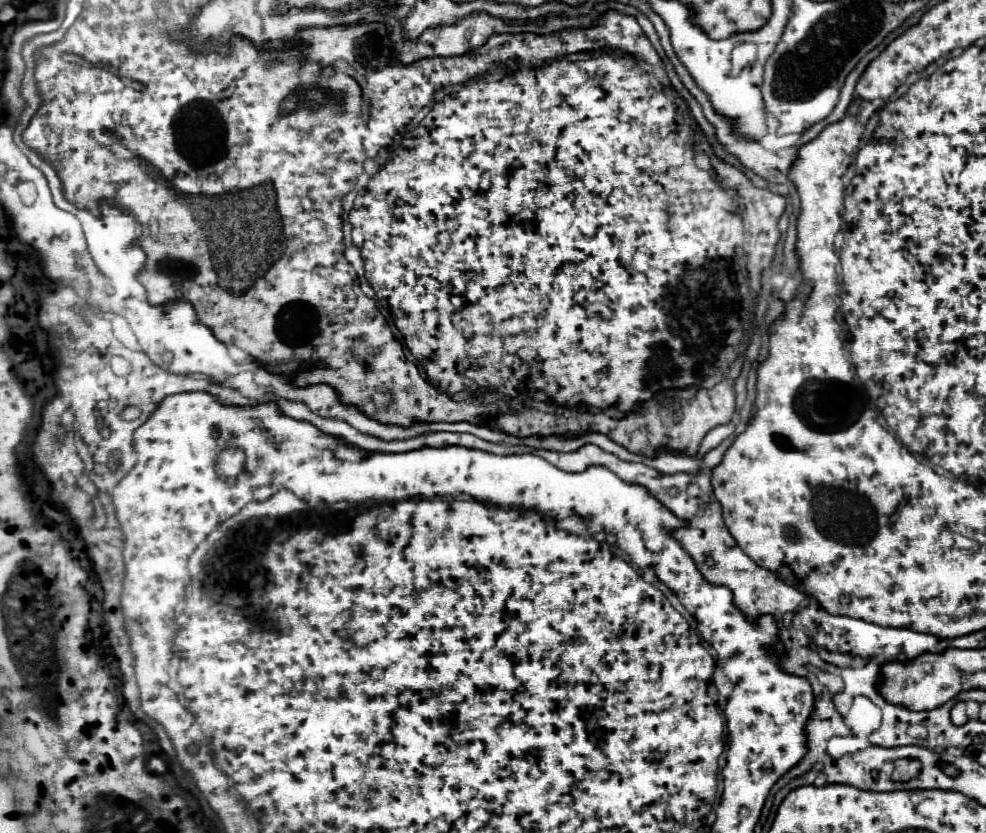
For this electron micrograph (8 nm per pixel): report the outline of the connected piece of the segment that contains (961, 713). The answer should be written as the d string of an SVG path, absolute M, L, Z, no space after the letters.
M956 702L956 706L952 708L952 722L956 726L962 726L962 724L968 722L968 718L966 718L966 704L964 702Z

